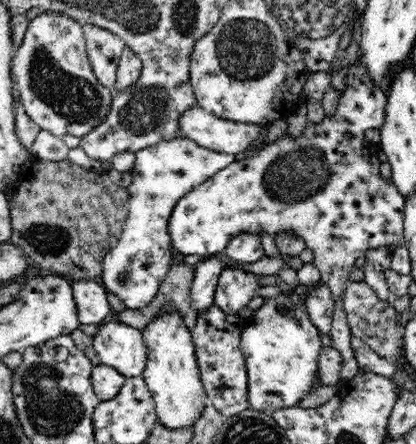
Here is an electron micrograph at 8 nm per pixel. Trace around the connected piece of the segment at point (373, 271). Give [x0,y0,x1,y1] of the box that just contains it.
[364,247,393,301]

